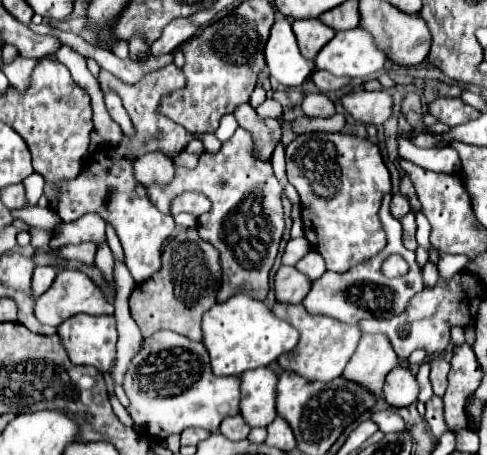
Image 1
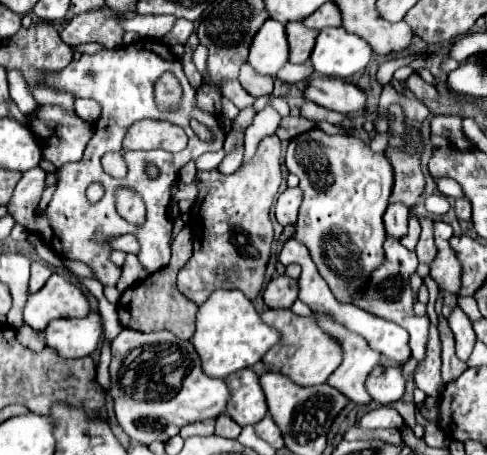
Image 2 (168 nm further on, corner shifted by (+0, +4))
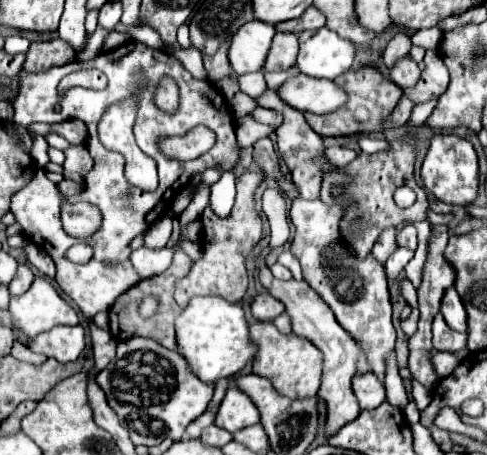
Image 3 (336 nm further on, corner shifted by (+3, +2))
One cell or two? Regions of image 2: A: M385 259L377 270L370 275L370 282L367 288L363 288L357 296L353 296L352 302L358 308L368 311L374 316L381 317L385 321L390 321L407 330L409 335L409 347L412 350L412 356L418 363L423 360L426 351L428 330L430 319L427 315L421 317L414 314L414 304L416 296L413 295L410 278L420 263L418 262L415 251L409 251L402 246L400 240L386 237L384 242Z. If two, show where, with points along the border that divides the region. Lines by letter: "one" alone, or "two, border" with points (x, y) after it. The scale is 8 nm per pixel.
A: one

